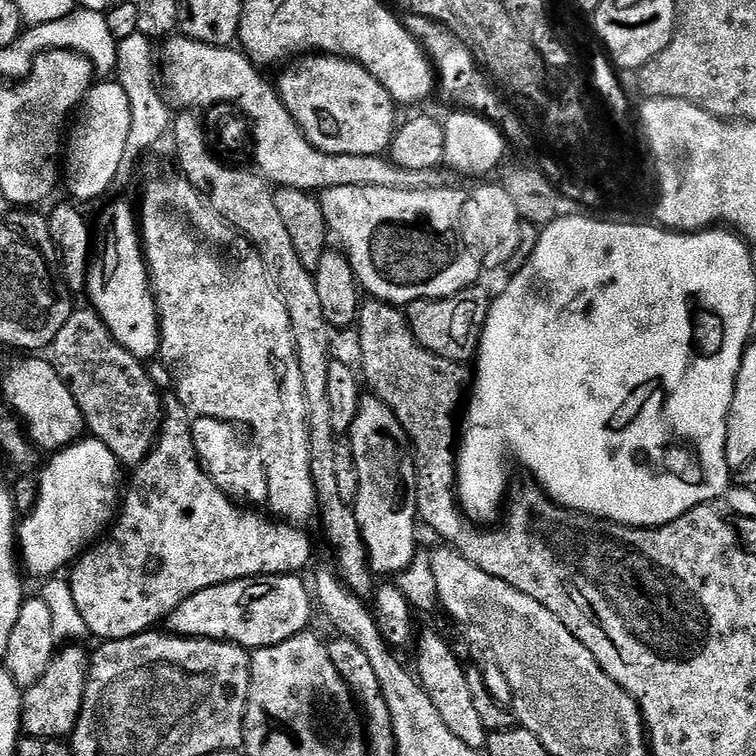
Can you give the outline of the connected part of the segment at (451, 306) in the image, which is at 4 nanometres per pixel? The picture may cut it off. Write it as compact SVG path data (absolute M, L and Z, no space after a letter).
M473 286L453 296L447 296L444 300L418 300L409 304L406 308L406 319L413 336L423 348L448 360L468 362L479 349L489 307L490 296L480 286Z

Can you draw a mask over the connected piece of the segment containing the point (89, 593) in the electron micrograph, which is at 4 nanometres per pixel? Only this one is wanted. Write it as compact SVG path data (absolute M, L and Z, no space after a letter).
M172 402L169 408L167 405L166 420L167 423L163 425L156 443L152 446L152 451L148 453L147 458L141 464L135 465L133 472L136 473L133 474L132 481L129 484L127 481L126 491L122 496L122 507L118 512L118 519L111 525L107 535L99 542L93 543L70 568L70 573L72 572L70 583L72 585L72 593L74 594L74 602L78 606L78 614L82 614L89 633L93 637L96 635L98 638L97 641L100 642L130 638L131 636L137 636L143 632L155 629L159 625L156 624L159 620L160 623L167 621L172 611L182 602L186 602L186 598L190 598L198 590L206 590L210 586L218 586L231 580L245 580L251 576L287 576L289 574L300 574L303 573L303 568L307 566L312 558L312 544L308 541L307 534L304 533L307 531L301 530L299 527L287 522L277 522L267 515L264 515L265 517L259 516L261 514L259 511L251 510L252 512L243 512L242 509L235 508L232 505L233 497L222 489L221 485L198 463L195 446L193 446L190 439L190 428L188 425L190 416L179 403Z

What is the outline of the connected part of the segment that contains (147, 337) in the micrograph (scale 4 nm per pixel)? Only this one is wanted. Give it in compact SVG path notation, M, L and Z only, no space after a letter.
M116 200L104 213L100 216L100 229L97 227L94 232L94 251L92 259L88 265L88 282L86 285L86 296L92 299L91 307L104 319L104 325L110 330L110 334L118 341L119 344L126 349L137 360L147 361L147 356L155 357L160 351L160 315L156 312L156 299L152 296L152 281L148 278L148 262L144 258L144 245L140 238L140 230L138 227L138 216L132 208L124 200Z

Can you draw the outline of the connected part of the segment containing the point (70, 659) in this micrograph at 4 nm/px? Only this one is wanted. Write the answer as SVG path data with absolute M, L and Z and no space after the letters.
M80 646L61 647L53 656L46 674L38 678L35 689L23 693L24 705L20 715L20 726L25 737L47 742L71 737L72 731L76 729L90 667L89 653L84 653L76 647Z

